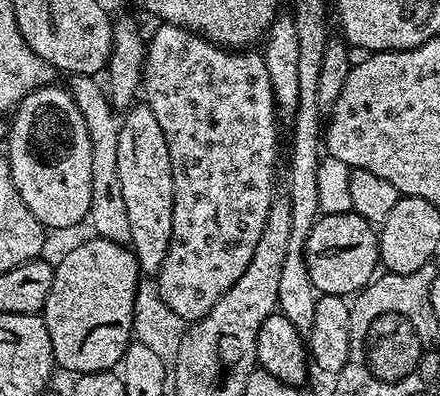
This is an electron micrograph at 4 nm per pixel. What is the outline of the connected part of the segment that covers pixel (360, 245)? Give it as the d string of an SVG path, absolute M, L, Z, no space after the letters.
M354 212L323 214L309 232L306 259L309 276L319 294L354 296L376 277L381 266L376 227Z

